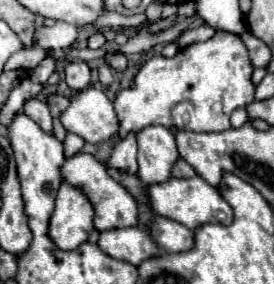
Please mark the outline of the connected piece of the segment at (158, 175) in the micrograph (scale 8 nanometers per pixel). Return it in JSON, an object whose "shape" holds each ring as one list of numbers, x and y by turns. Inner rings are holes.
{"shape":[[146,126,136,134,138,140,138,176,144,184,164,184,172,176,178,160,176,138,166,126]]}

